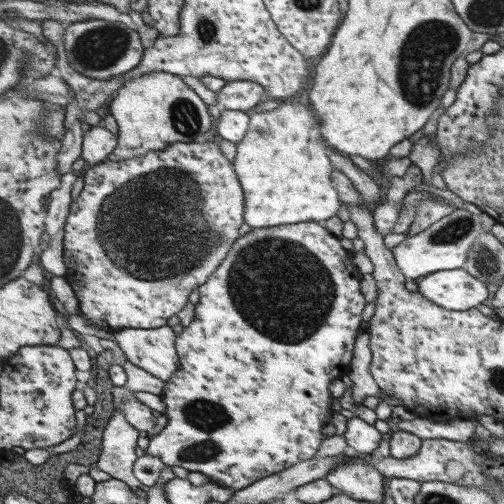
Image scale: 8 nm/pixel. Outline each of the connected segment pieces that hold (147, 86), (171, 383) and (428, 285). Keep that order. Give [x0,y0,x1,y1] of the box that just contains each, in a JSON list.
[[109,72,214,161],[146,221,366,491],[416,268,490,311]]

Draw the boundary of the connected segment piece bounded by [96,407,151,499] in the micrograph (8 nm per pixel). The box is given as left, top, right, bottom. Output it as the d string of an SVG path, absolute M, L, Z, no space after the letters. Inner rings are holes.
M117 407L116 414L104 432L104 454L96 462L98 468L113 478L126 481L140 498L148 498L151 487L137 478L135 464L138 462L138 440L140 430L136 430L126 411Z

